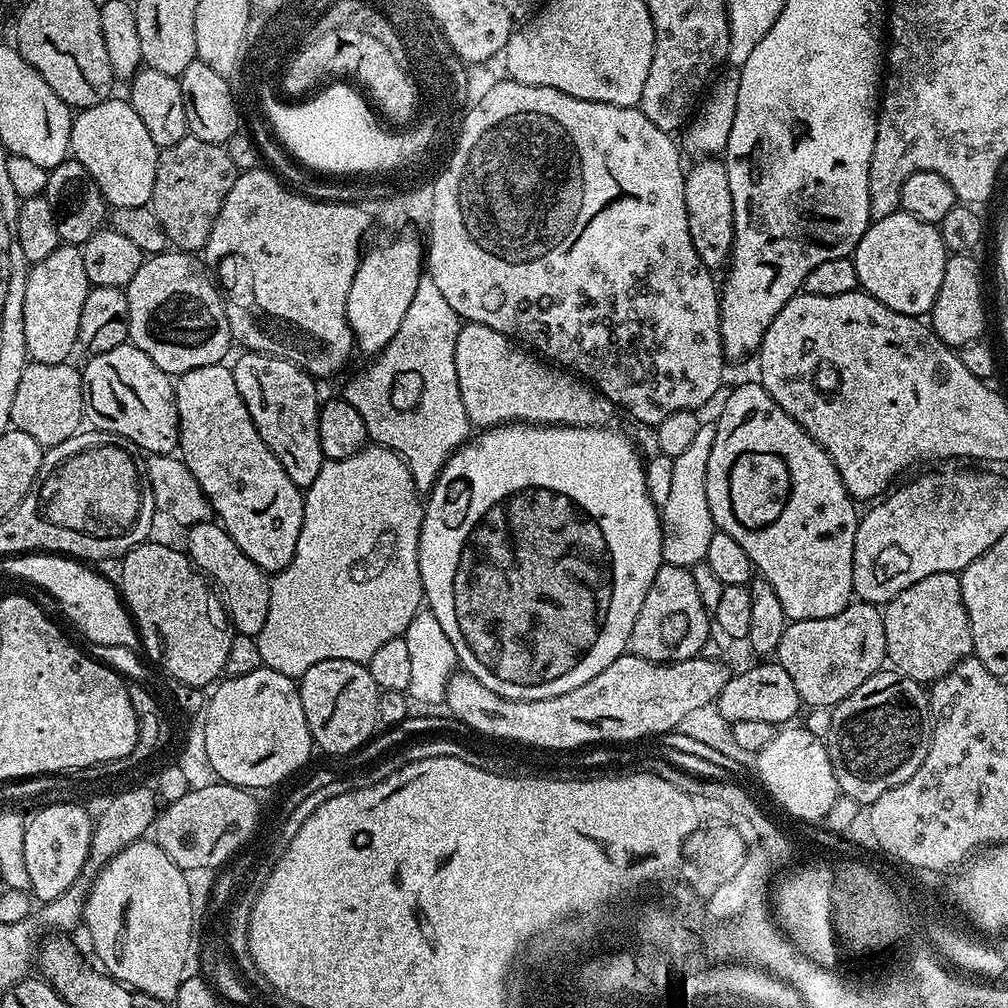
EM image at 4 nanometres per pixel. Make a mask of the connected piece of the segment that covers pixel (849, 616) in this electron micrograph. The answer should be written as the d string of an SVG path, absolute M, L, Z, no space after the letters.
M849 602L838 614L817 620L794 620L784 625L784 633L774 653L775 663L790 674L801 701L812 708L831 709L854 694L866 678L885 667L886 630L881 609L874 604Z

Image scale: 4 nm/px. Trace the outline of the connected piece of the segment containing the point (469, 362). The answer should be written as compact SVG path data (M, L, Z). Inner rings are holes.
M468 322L461 327L454 350L454 366L460 397L473 425L499 426L519 422L594 428L609 423L608 401L597 395L583 379L519 350L524 351L498 330L490 330L490 326Z

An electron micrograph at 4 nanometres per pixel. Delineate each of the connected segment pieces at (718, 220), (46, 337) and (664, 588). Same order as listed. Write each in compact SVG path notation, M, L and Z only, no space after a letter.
M700 158L684 174L686 194L686 218L690 226L690 238L698 258L710 270L723 269L732 255L734 242L734 202L730 198L730 178L724 169L723 159Z
M61 243L54 254L29 267L22 318L28 355L35 363L63 364L72 351L77 351L78 322L89 287L86 266L82 266L82 254L75 244Z
M661 563L646 594L646 602L642 602L642 610L638 610L630 648L635 655L657 662L690 660L705 651L708 624L710 628L710 612L702 606L702 598L698 598L698 586L694 586L691 571Z

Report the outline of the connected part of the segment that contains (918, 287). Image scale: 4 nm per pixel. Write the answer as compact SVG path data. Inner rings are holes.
M903 210L891 212L886 218L872 220L858 242L854 263L860 279L859 287L898 314L923 317L931 313L934 302L938 298L938 290L942 286L942 274L946 270L949 255L937 225L927 224L925 220L914 218L909 212Z

